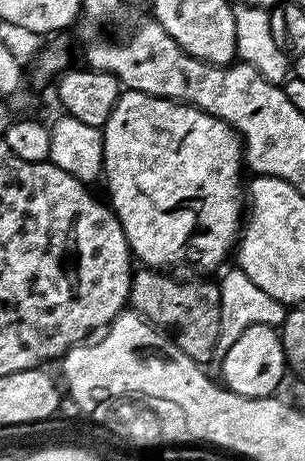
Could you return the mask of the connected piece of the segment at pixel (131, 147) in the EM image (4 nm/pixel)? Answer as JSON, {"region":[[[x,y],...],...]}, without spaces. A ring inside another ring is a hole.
{"region":[[[123,91],[118,97],[116,106],[108,118],[105,128],[101,129],[103,136],[103,166],[104,183],[110,191],[108,203],[114,210],[114,216],[126,235],[133,259],[141,262],[147,268],[170,270],[173,264],[182,260],[182,248],[186,248],[186,256],[195,260],[202,268],[214,268],[226,260],[226,255],[235,251],[240,239],[240,229],[244,223],[244,157],[242,155],[242,139],[234,129],[229,128],[220,118],[209,116],[204,110],[194,108],[190,104],[179,104],[177,100],[165,100],[162,96],[149,96],[143,92]]]}

